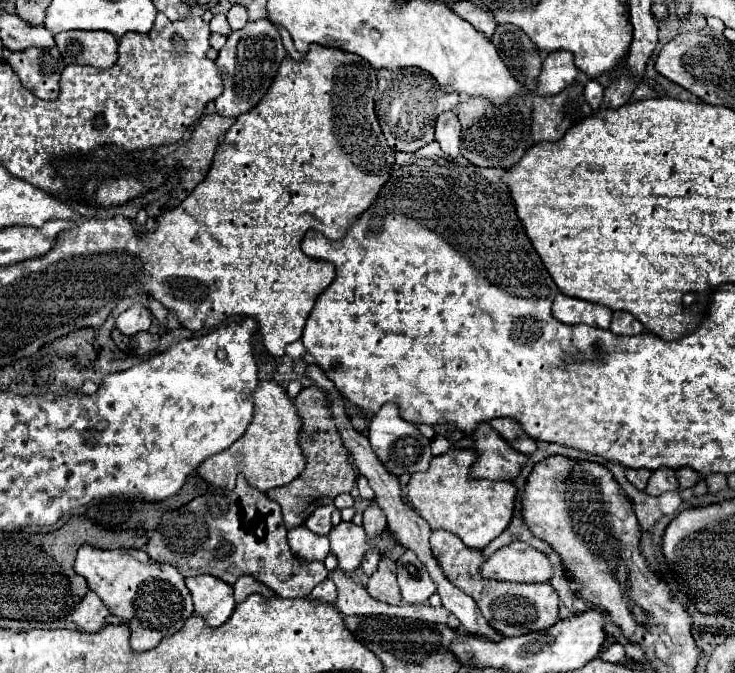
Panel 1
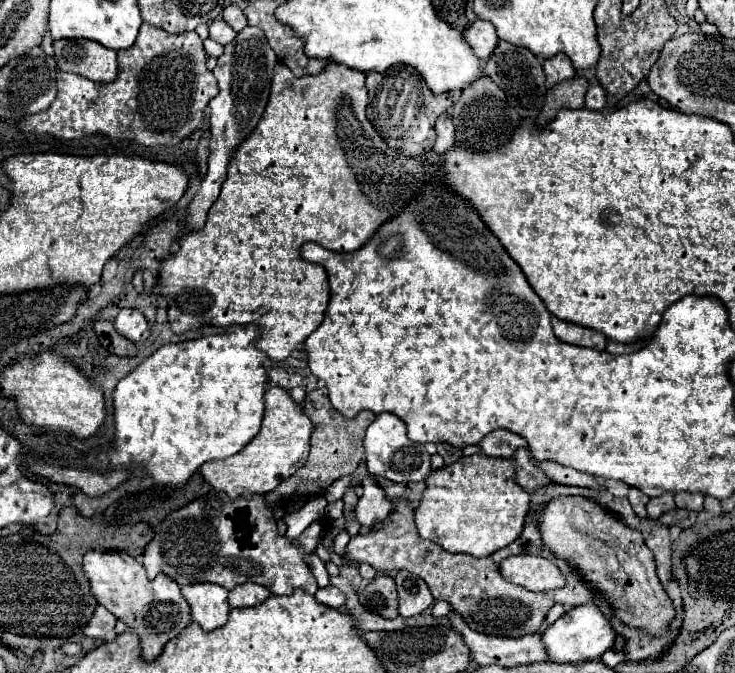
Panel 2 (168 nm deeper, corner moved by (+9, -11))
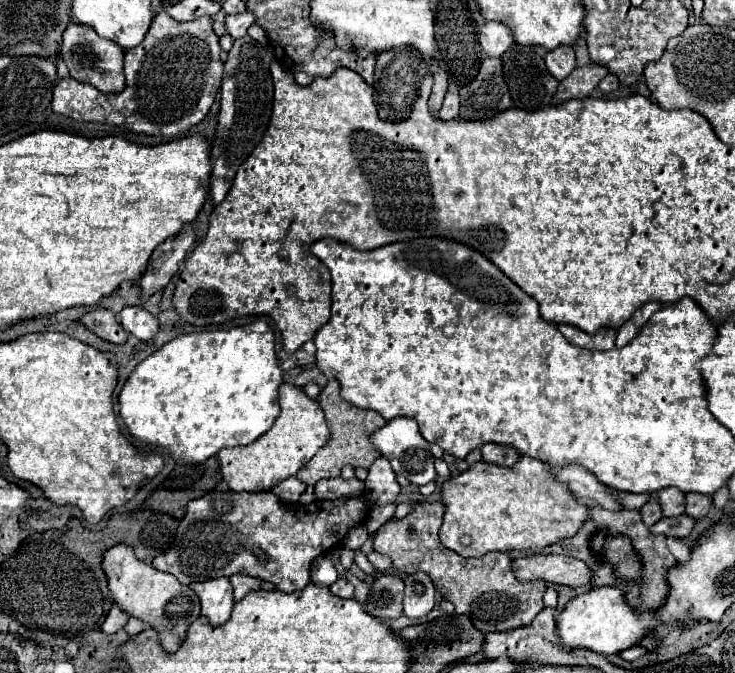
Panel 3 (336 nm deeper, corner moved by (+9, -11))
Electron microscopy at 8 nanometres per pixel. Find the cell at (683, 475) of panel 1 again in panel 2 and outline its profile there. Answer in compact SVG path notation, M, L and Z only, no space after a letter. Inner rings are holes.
M675 493L675 503L681 509L699 513L703 509L703 495L701 493Z

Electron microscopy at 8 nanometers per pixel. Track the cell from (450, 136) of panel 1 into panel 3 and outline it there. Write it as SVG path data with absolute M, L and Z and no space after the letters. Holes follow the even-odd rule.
M449 89L445 95L445 101L443 101L443 107L439 111L439 119L451 121L457 117L457 111L459 111L459 93L455 89Z

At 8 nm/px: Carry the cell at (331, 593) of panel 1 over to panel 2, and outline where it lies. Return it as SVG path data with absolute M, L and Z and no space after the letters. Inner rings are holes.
M329 585L329 587L325 587L325 589L319 589L317 593L315 593L315 597L321 601L321 603L325 603L325 605L331 605L331 607L341 607L341 603L345 603L345 595L337 589L337 587L333 587L333 585Z

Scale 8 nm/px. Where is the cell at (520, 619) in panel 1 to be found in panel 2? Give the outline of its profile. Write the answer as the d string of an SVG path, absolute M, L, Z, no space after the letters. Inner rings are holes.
M407 497L399 499L399 505L383 523L377 523L365 535L351 537L345 559L369 563L381 573L407 569L419 575L431 587L431 593L437 601L451 603L453 611L459 613L473 631L487 635L523 637L527 633L539 631L547 611L555 603L549 593L533 593L505 581L501 577L499 565L491 557L447 553L433 541L421 539L415 527L415 507L409 503Z

